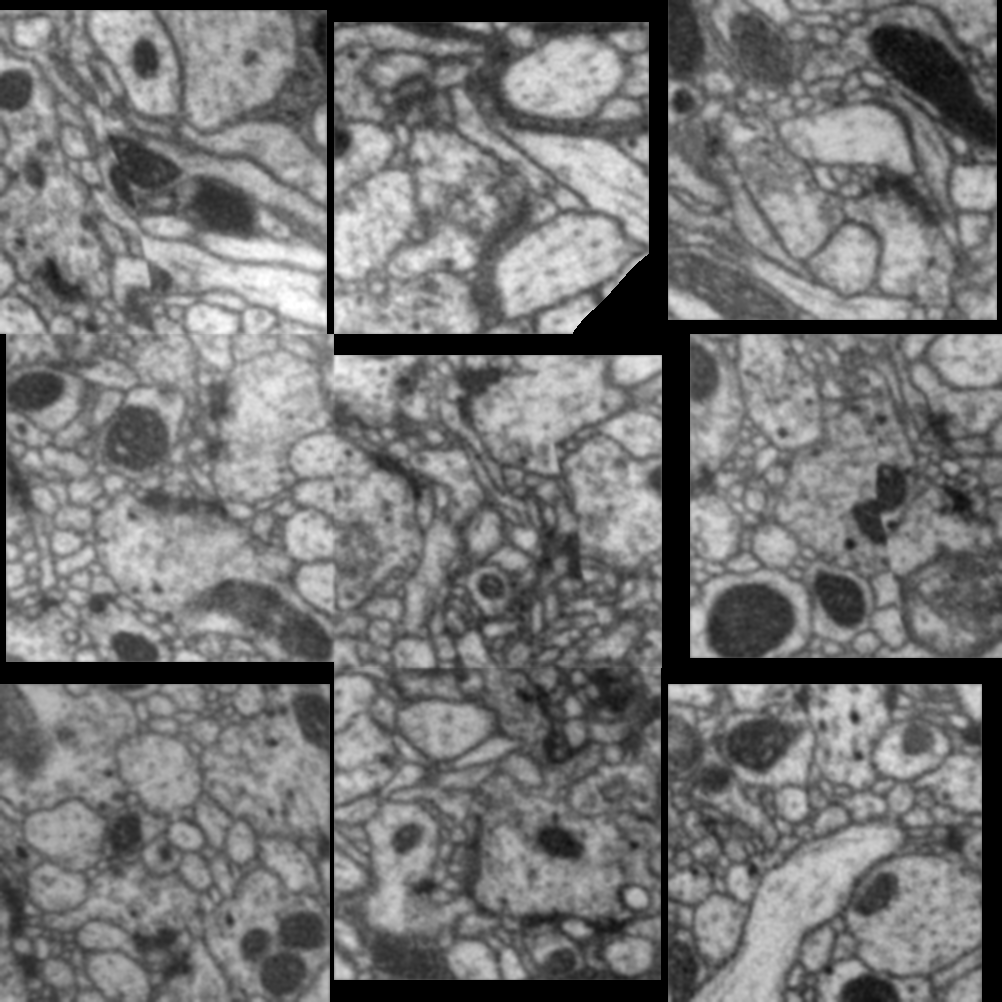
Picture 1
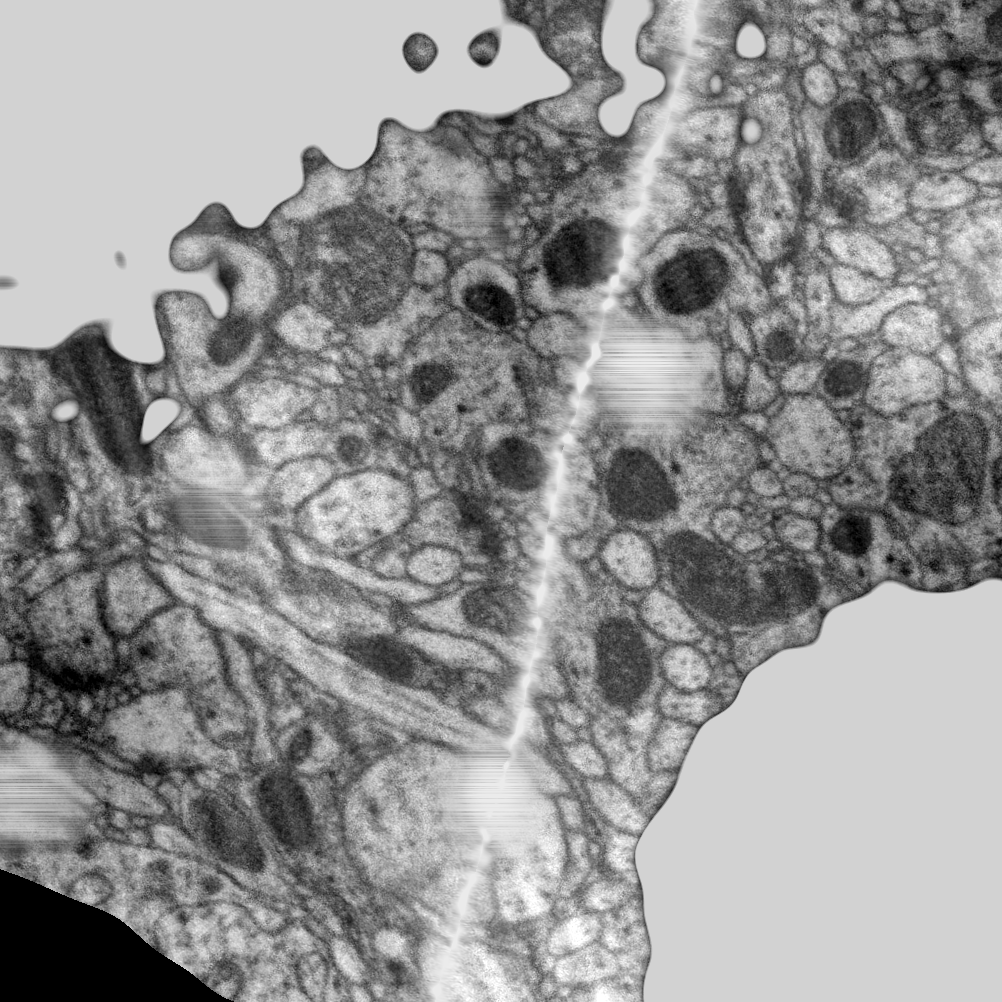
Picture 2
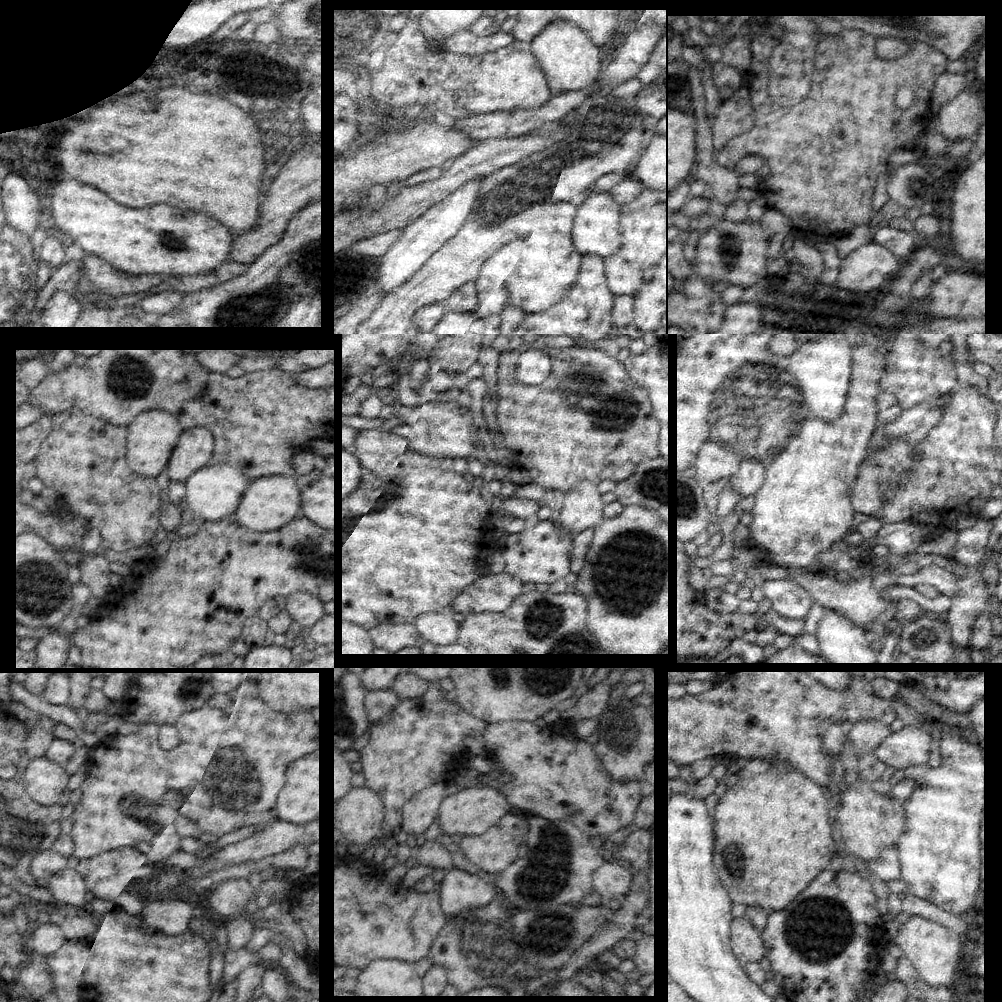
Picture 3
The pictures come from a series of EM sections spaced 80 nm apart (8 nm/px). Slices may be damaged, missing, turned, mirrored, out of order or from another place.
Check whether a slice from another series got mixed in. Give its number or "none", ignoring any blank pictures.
none

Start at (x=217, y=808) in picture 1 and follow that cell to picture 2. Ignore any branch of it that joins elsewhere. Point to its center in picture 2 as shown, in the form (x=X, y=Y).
(x=760, y=390)

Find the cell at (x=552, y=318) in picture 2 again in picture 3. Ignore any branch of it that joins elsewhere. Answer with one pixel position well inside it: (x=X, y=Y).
(x=582, y=508)

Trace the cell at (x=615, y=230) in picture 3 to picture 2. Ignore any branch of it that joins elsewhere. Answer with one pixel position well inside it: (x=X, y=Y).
(x=294, y=482)

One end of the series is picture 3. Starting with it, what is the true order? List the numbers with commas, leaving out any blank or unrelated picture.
3, 1, 2

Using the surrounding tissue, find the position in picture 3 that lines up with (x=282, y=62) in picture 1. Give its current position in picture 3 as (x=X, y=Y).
(x=248, y=130)

